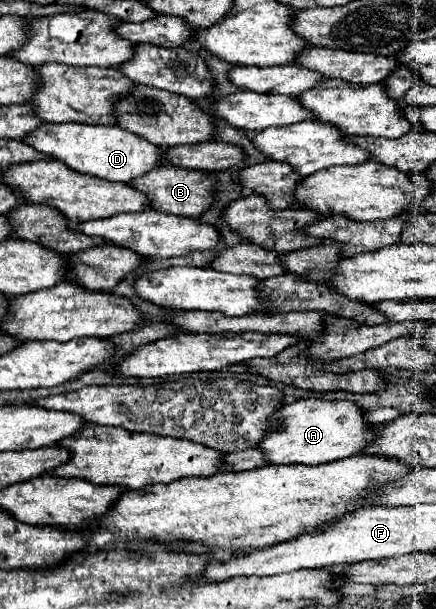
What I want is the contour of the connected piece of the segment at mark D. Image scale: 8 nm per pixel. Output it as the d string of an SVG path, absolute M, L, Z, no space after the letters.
M41 123L39 129L23 137L23 143L27 143L29 147L33 147L43 155L49 155L55 161L65 163L69 169L77 173L85 173L107 181L127 183L139 175L145 175L153 167L159 167L163 161L159 147L113 125L109 127L109 125L81 125L81 123L65 123L65 125Z

